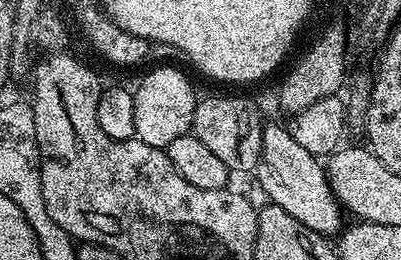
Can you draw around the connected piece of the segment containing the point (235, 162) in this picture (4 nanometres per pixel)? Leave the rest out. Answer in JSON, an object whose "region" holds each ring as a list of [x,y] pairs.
{"region":[[[208,95],[199,100],[194,113],[191,134],[207,145],[222,160],[229,172],[255,172],[262,153],[262,133],[265,120],[260,119],[260,111],[244,95]]]}

